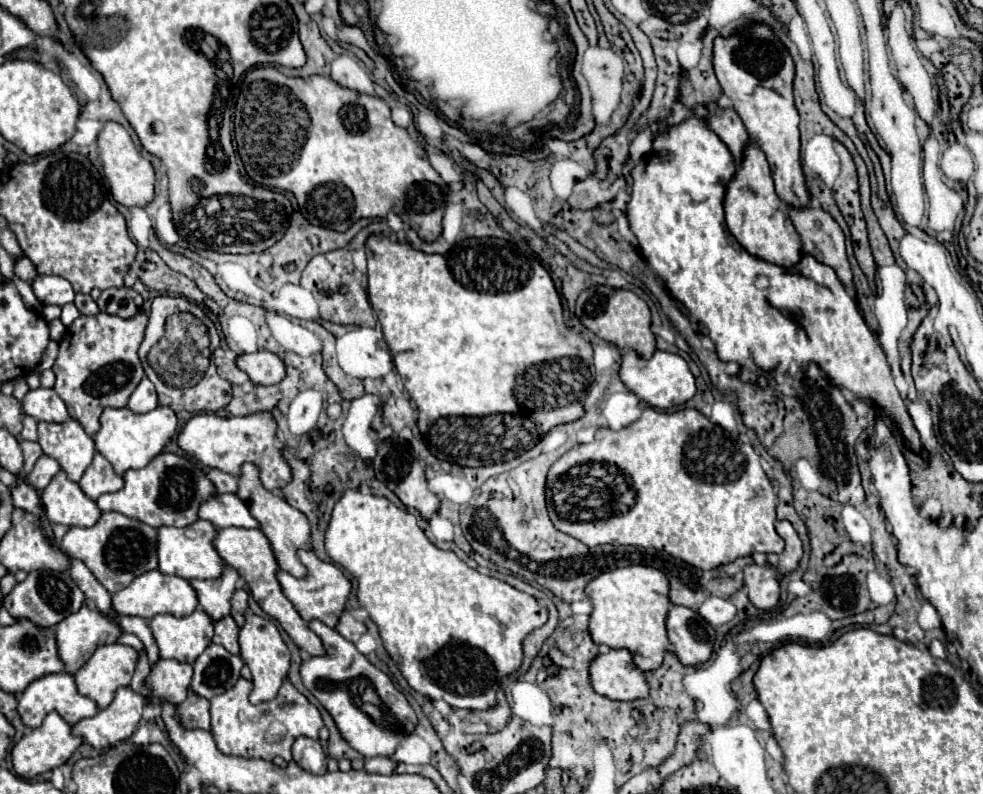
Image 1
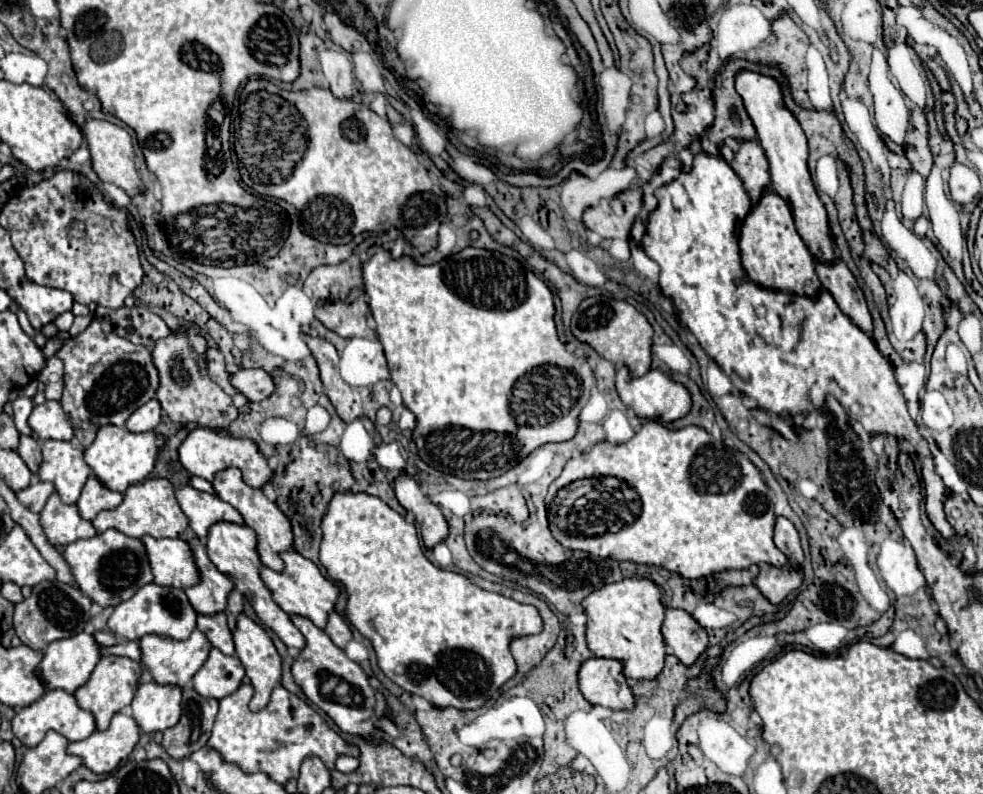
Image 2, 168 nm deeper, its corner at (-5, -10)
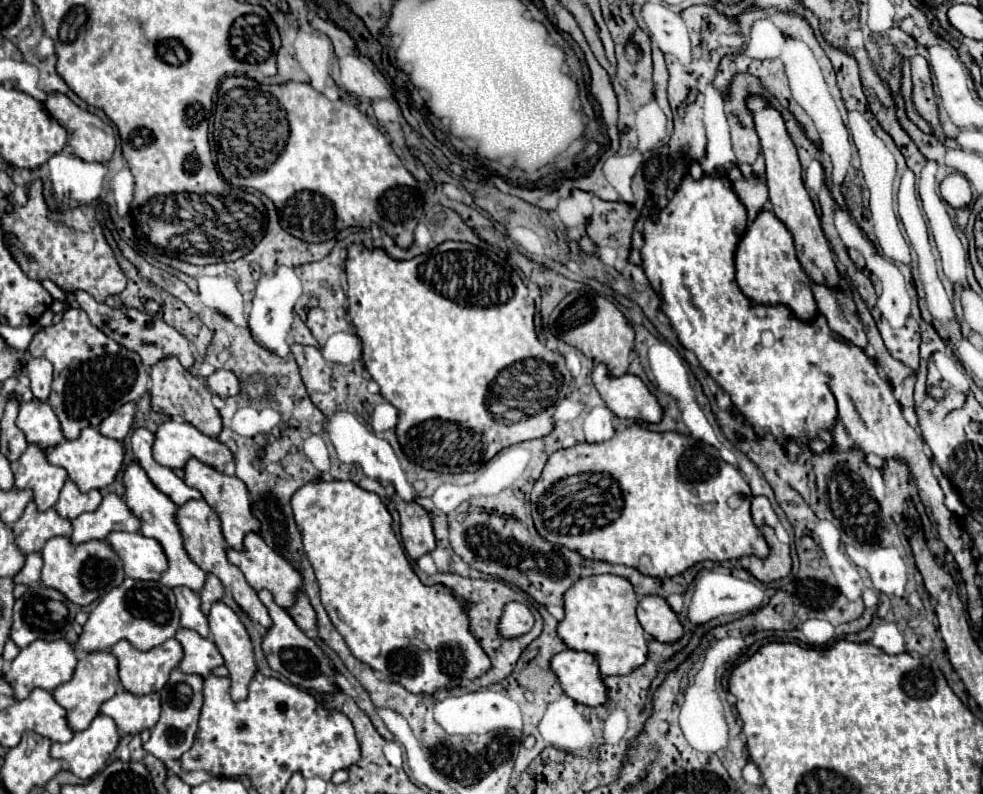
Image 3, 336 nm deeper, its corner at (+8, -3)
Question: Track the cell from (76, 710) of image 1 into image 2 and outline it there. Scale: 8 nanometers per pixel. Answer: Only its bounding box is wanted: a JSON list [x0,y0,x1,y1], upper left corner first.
[13,690,97,746]

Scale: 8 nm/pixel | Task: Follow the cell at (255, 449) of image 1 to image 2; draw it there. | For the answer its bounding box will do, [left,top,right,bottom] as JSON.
[179,428,273,488]

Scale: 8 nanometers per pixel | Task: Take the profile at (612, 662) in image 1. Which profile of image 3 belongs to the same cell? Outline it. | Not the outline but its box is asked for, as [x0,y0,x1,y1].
[550,649,604,705]

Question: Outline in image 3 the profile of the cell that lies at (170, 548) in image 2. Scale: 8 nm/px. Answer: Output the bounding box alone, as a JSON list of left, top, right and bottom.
[106,531,168,581]

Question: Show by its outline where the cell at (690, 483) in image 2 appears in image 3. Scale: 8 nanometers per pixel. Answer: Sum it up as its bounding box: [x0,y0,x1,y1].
[532,423,768,577]

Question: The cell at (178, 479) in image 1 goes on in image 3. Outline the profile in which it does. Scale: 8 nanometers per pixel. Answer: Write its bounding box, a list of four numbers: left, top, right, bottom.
[70,493,140,545]

